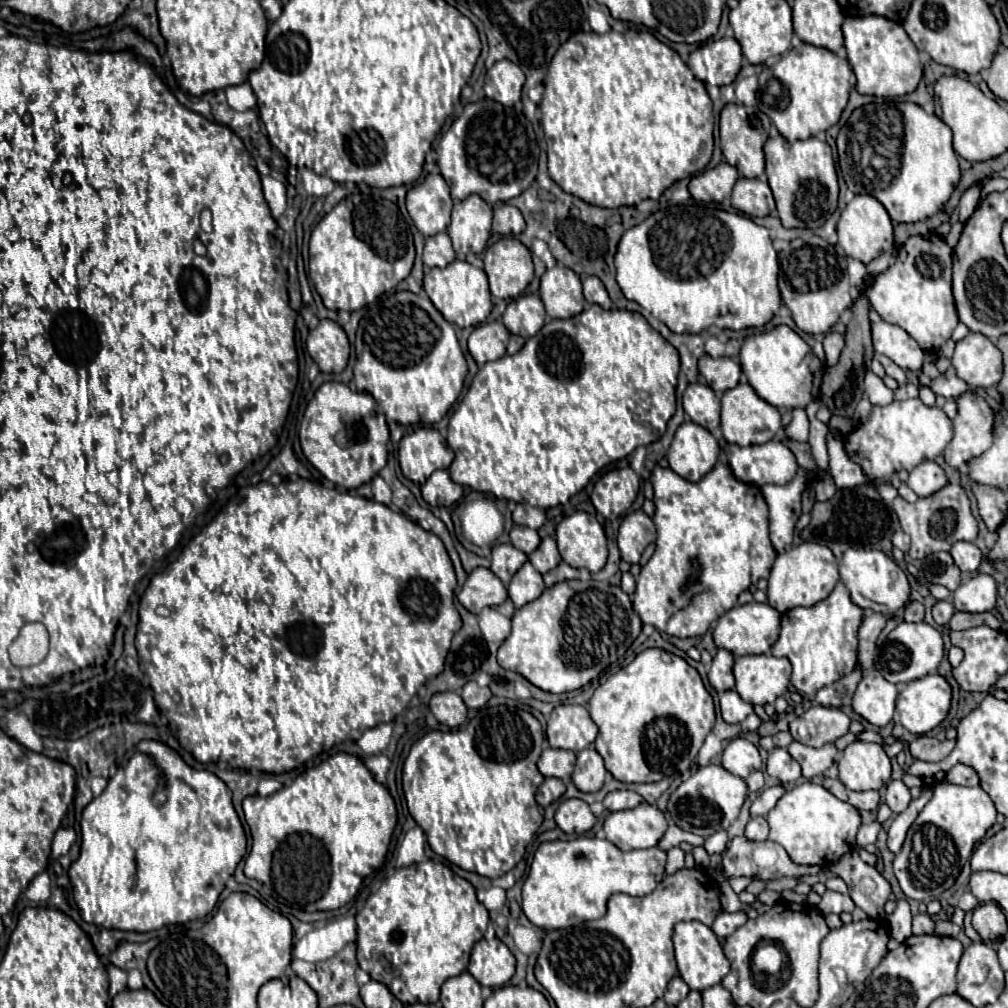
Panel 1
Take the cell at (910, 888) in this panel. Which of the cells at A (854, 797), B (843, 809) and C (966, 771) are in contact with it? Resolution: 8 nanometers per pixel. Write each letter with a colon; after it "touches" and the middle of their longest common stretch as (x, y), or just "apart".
A: apart
B: apart
C: touches (963, 785)

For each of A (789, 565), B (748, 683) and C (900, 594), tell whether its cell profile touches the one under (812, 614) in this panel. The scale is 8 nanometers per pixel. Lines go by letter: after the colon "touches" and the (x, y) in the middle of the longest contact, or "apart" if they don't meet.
A: touches (812, 604)
B: touches (789, 662)
C: touches (850, 596)

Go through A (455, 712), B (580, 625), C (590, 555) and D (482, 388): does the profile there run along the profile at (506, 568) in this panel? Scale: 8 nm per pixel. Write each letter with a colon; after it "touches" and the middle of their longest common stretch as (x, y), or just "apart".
A: apart
B: apart
C: apart
D: apart

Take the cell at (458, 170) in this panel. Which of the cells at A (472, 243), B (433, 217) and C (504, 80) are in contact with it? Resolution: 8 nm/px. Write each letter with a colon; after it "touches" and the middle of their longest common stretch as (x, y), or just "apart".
A: touches (478, 195)
B: touches (450, 193)
C: touches (499, 102)

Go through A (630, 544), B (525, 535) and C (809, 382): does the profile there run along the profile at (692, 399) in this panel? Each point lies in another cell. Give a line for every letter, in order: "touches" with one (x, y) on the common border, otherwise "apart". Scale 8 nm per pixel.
A: apart
B: apart
C: apart

